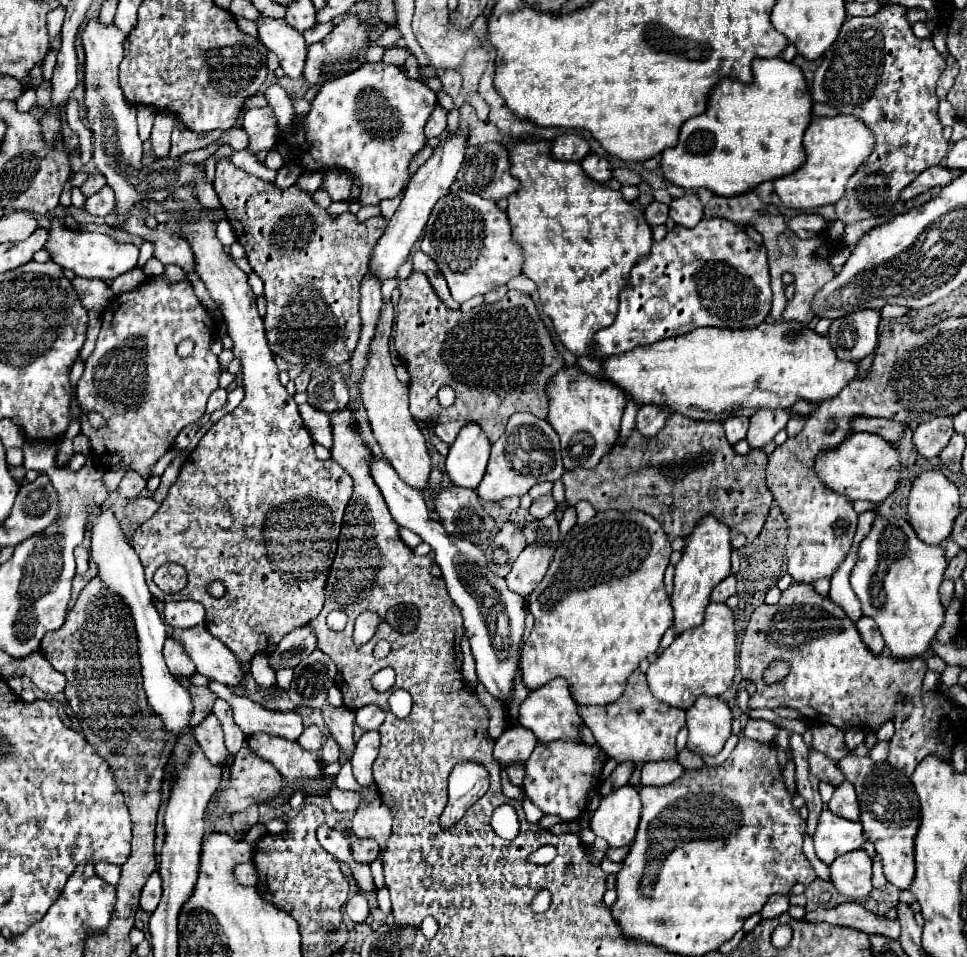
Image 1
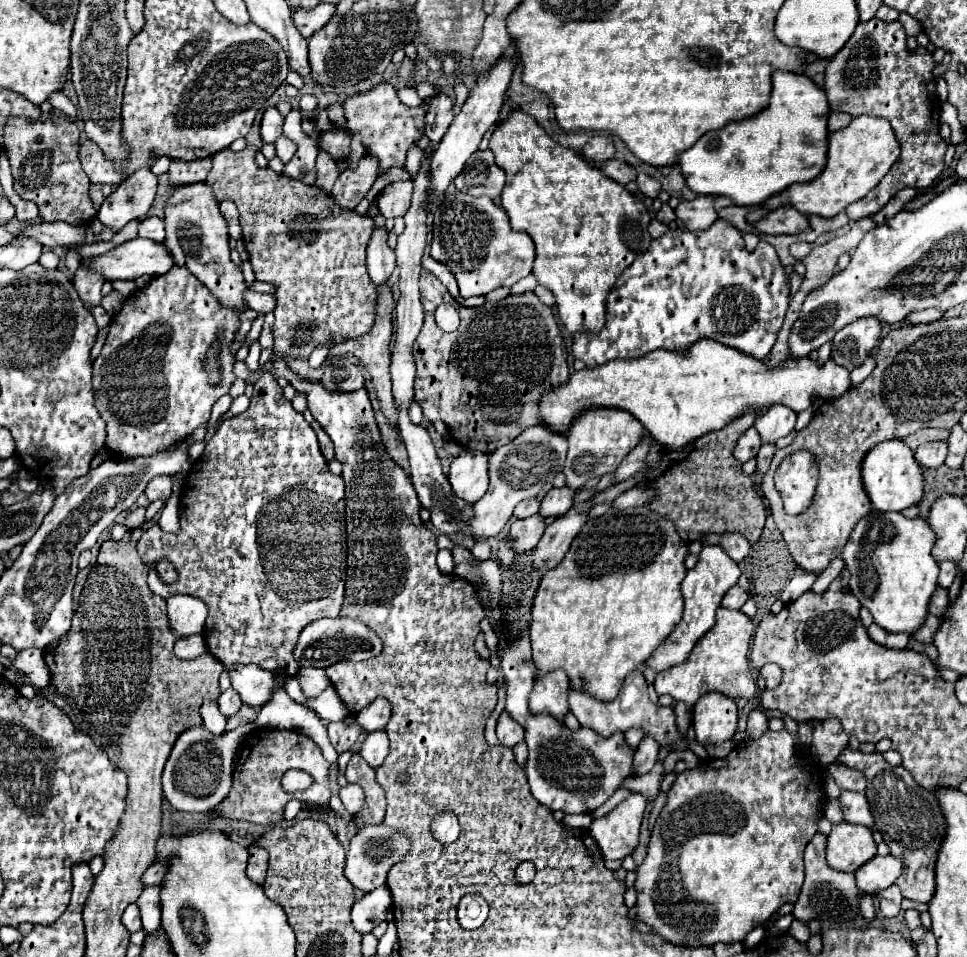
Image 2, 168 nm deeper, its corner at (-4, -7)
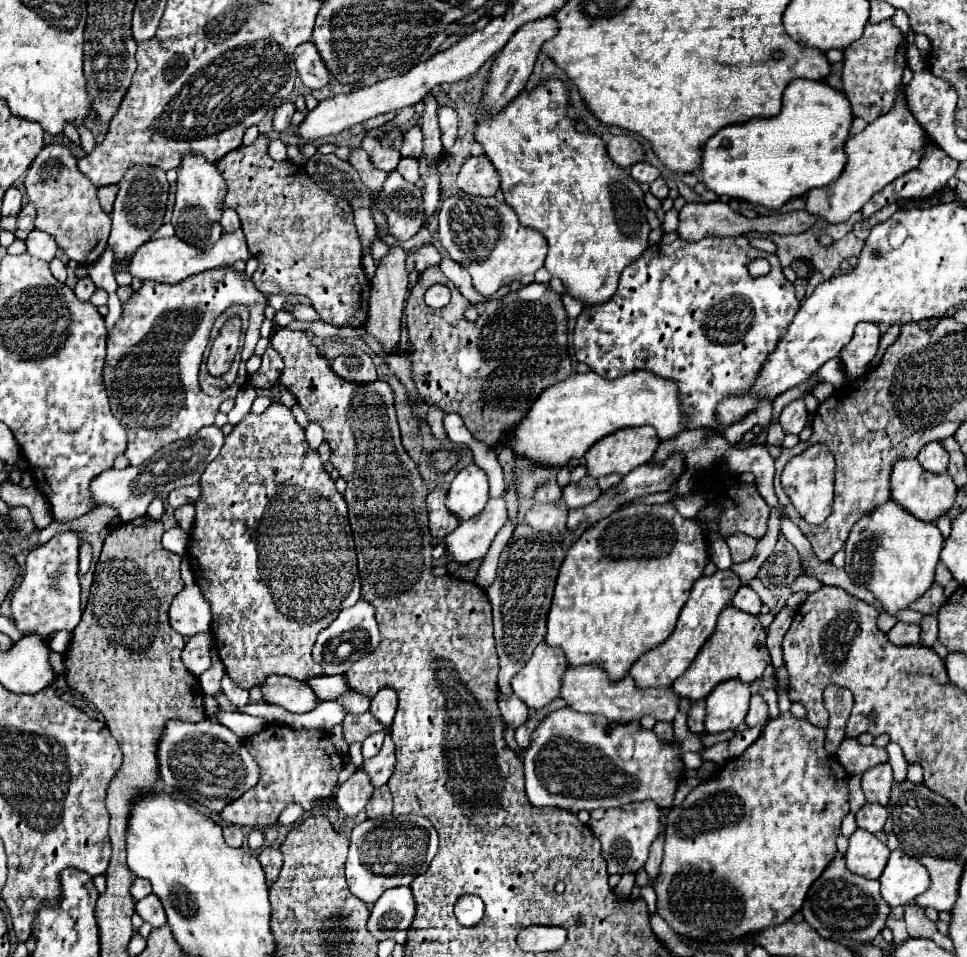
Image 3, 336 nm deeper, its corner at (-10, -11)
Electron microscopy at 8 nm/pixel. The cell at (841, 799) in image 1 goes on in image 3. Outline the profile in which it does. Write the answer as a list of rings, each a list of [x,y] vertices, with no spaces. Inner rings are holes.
[[[865,802],[861,806],[861,810],[855,814],[857,818],[857,826],[871,832],[871,834],[879,834],[883,830],[883,824],[887,820],[887,808],[881,806],[881,804],[871,804],[871,802]]]

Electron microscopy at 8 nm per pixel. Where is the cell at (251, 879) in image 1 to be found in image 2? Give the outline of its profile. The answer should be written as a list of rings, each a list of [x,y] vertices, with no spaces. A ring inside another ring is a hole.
[[[249,846],[249,864],[247,876],[253,882],[263,882],[267,876],[267,850],[259,846]]]

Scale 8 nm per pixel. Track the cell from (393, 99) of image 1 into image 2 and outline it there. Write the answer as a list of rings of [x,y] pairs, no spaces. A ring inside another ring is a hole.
[[[379,84],[377,88],[363,94],[355,94],[343,102],[343,108],[347,114],[347,132],[361,134],[365,152],[379,158],[379,164],[381,164],[379,174],[383,174],[395,162],[405,164],[407,150],[423,134],[427,106],[429,106],[429,100],[425,100],[425,104],[419,108],[407,108],[397,98],[397,92],[393,86]]]

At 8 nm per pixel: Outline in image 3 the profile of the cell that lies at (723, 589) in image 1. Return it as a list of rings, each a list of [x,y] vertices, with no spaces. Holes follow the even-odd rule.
[[[741,586],[739,592],[735,594],[731,606],[735,606],[737,610],[743,610],[747,614],[759,614],[759,608],[761,608],[761,600],[757,596],[757,592],[749,586]]]

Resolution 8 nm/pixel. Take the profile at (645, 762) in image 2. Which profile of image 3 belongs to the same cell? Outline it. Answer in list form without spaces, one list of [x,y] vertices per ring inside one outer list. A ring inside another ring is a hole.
[[[657,722],[653,732],[657,734],[659,740],[663,742],[671,742],[673,740],[673,724],[665,724],[665,722]]]

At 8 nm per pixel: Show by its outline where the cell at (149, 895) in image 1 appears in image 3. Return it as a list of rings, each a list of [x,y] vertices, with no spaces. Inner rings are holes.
[[[149,894],[137,902],[137,914],[143,918],[143,922],[151,924],[153,928],[161,928],[167,922],[165,910],[155,894]]]

